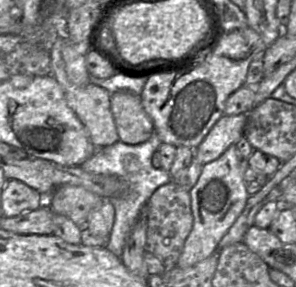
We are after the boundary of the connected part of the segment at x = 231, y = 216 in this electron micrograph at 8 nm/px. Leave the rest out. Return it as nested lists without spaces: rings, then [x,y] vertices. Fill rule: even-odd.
[[[236,144],[231,145],[218,159],[203,166],[198,182],[190,190],[193,228],[176,267],[193,266],[219,250],[221,239],[242,213],[249,198],[244,180],[247,166],[247,161],[240,155]]]

